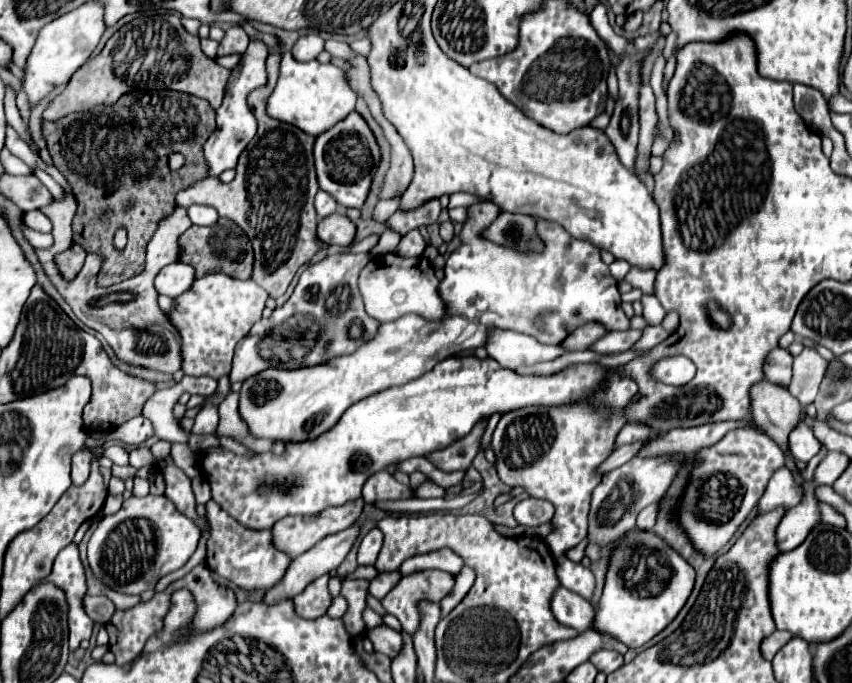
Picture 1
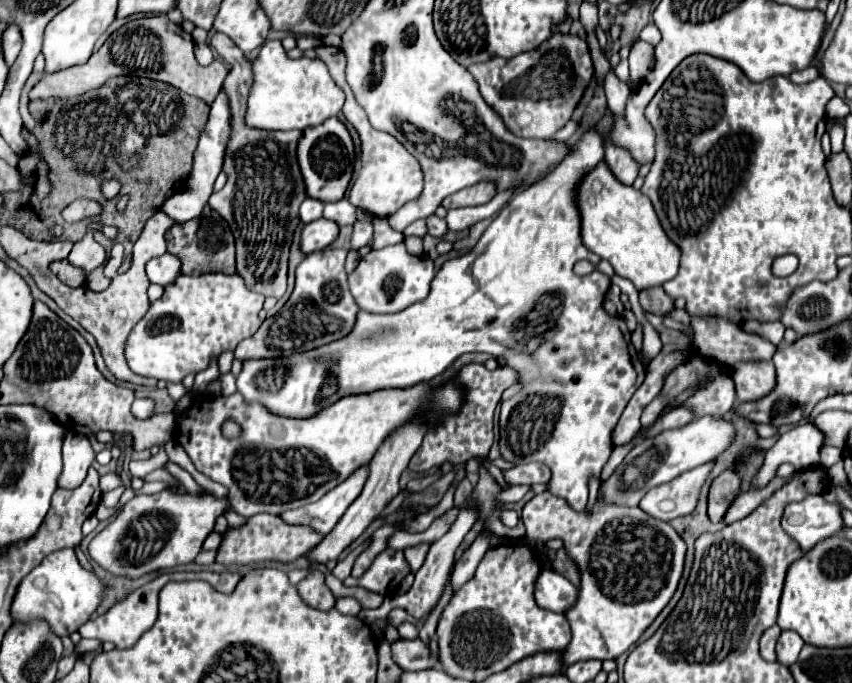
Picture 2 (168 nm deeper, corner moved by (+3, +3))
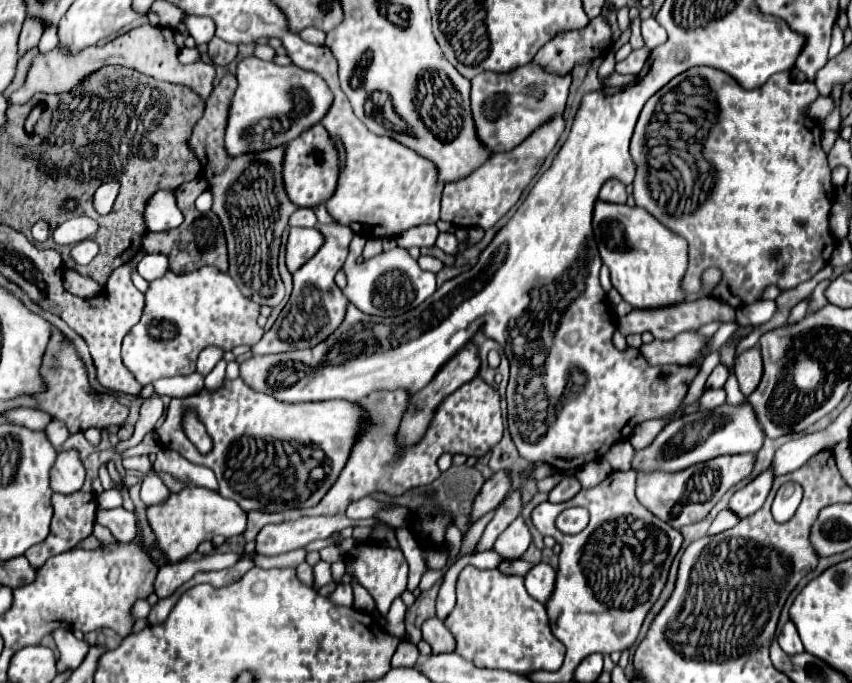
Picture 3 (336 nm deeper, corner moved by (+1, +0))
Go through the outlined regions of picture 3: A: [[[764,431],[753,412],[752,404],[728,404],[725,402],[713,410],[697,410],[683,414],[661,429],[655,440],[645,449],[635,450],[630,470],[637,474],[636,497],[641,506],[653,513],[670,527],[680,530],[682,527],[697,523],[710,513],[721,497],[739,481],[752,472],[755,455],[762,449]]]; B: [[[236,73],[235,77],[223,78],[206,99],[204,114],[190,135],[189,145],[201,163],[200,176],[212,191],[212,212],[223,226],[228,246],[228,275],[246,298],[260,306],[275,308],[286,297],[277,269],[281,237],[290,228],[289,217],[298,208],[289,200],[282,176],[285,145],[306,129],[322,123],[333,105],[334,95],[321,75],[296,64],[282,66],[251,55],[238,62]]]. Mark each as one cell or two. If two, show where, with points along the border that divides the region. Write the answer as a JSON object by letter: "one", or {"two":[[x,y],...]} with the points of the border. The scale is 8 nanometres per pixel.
{"A":{"two":[[756,453],[720,454],[703,462],[694,463],[682,470],[644,470],[637,474]]},"B":{"two":[[236,77],[237,85],[229,101],[224,133],[225,151],[235,155],[284,145]]}}

